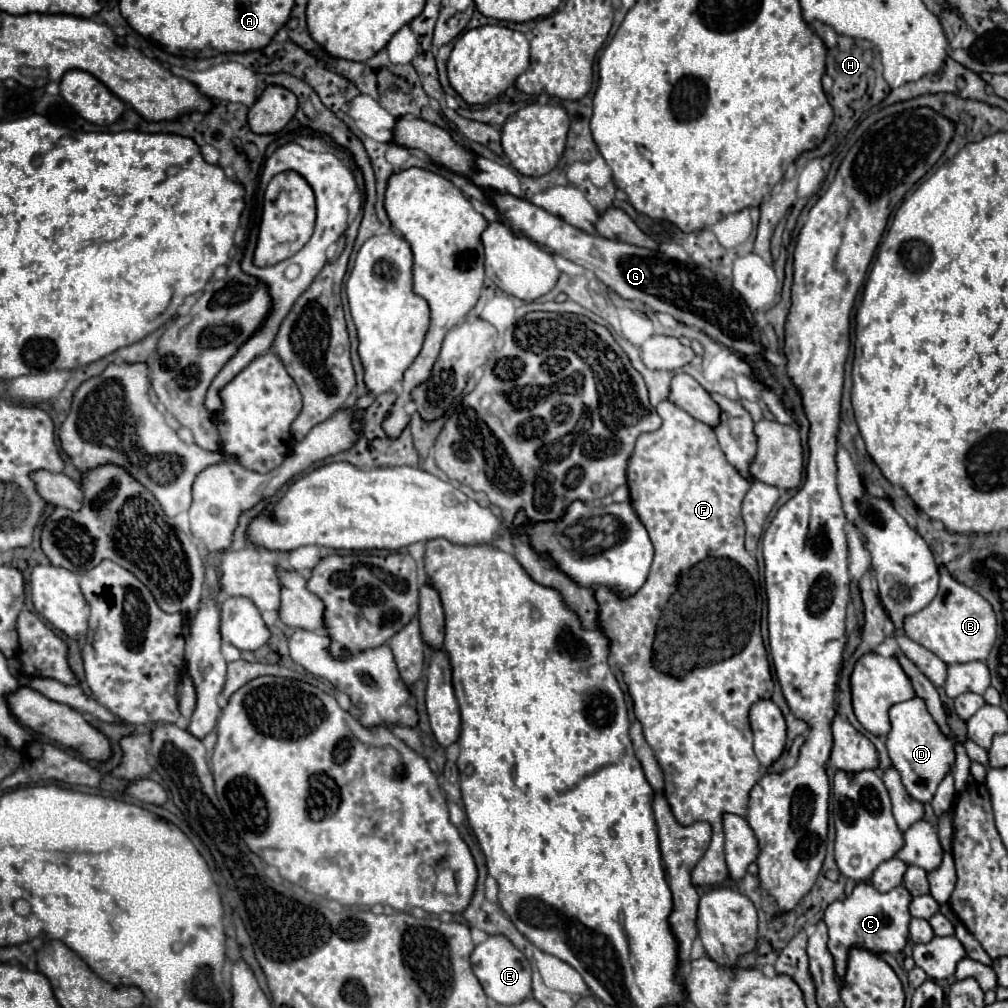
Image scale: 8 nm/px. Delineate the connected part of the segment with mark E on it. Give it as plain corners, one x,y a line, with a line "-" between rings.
490,935
484,943
476,945
472,953
472,971
478,977
482,989
490,999
502,1005
518,1005
532,995
532,969
526,957
504,937
504,935

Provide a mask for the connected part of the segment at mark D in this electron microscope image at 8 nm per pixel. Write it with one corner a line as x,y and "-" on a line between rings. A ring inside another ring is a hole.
920,697
894,705
890,709
890,721
892,721
892,731
886,737
886,747
892,765
898,769
910,797
914,797
920,803
930,803
938,783
954,765
954,741
946,739
940,733
938,725
926,711
926,705

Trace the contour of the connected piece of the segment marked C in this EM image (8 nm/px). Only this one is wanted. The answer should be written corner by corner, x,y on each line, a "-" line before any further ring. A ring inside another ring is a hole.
858,883
846,899
836,901
826,909
824,921
828,925
828,935
830,935
828,949
834,955
838,977
844,975
848,949
854,945
866,947
874,953
898,953
904,949
908,941
908,925
912,919
908,911
910,901
912,895
904,885
898,885
890,893
880,893
870,883

